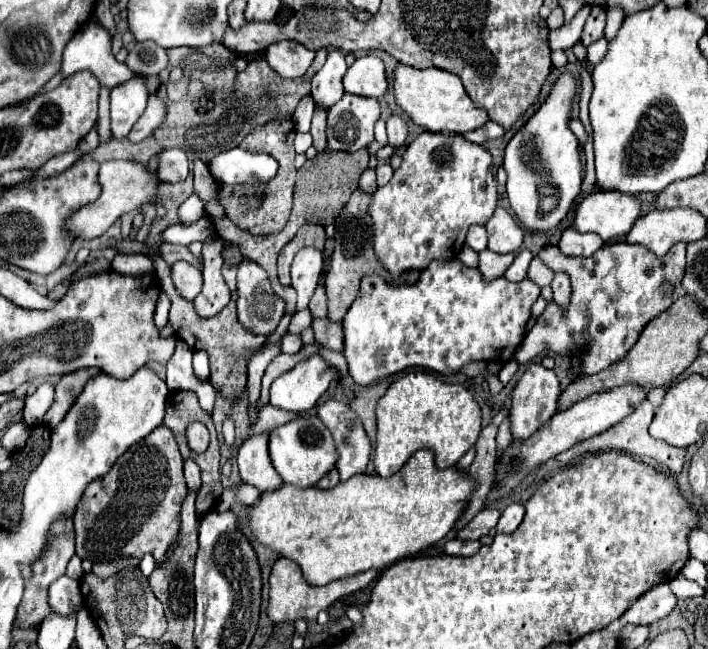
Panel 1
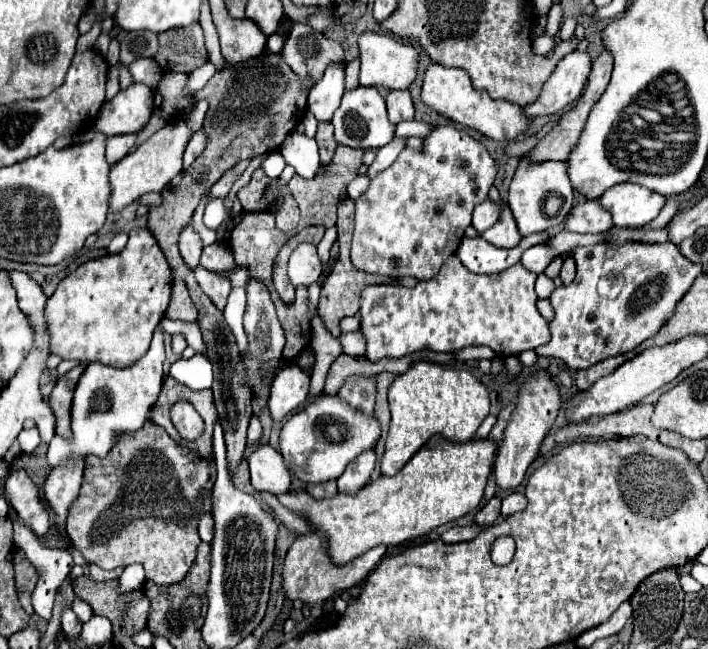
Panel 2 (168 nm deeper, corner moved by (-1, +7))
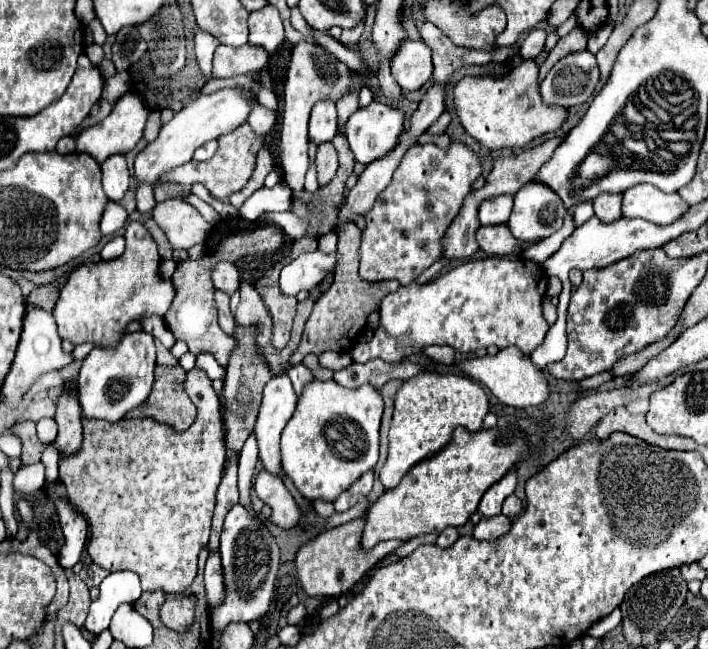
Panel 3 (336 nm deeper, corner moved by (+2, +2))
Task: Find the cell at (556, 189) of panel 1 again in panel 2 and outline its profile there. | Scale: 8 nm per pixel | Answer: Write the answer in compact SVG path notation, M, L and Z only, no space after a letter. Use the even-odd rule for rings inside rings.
M523 156L517 164L515 176L509 186L509 200L507 200L515 220L517 228L523 236L545 232L549 228L555 228L565 222L567 214L573 206L573 186L569 184L567 174L567 162L533 162L529 156Z

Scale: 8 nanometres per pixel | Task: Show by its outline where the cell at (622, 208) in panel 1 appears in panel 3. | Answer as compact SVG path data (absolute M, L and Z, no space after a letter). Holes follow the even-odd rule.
M634 185L624 191L622 213L624 217L640 217L656 225L670 225L678 221L690 205L678 193L662 193L654 185Z

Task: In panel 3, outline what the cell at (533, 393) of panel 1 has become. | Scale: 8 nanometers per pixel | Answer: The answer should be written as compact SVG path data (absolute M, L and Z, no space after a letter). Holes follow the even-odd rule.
M512 469L508 475L504 475L496 485L492 485L486 493L484 493L484 497L482 497L482 501L480 501L480 505L478 505L478 513L482 515L482 517L494 517L494 515L500 515L502 511L502 501L508 497L508 495L512 495L514 493L514 487L516 487L516 469Z

